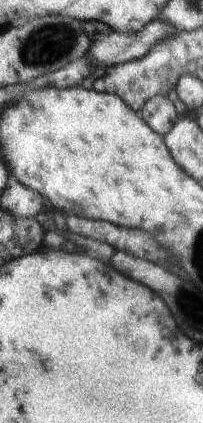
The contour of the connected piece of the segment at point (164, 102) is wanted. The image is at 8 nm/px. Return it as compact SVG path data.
M156 96L148 99L139 113L159 136L165 136L180 117L172 103L167 96Z

